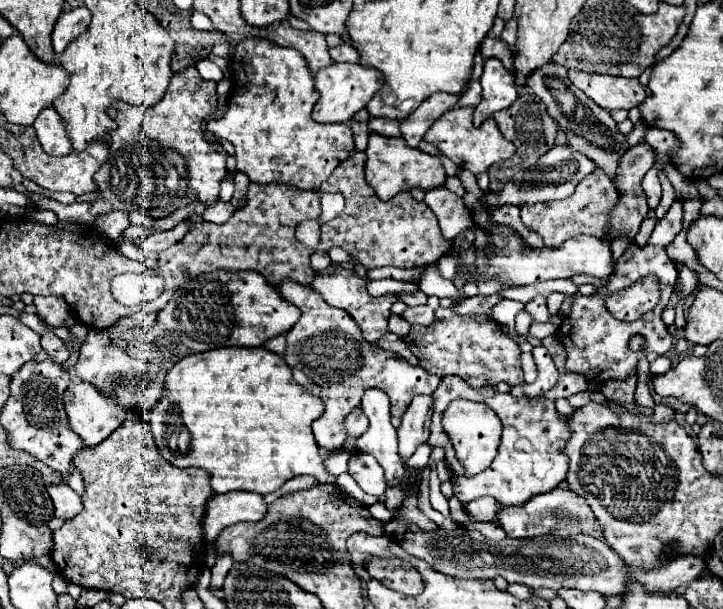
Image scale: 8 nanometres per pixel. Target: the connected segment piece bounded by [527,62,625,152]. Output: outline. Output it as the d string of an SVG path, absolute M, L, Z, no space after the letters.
M547 64L543 68L539 68L537 72L533 72L527 80L527 86L545 102L549 116L567 130L575 130L577 134L585 136L589 142L595 142L599 146L603 146L605 150L613 148L615 152L621 150L621 144L625 142L625 136L617 130L613 118L609 116L607 110L603 110L601 106L593 104L593 100L589 100L577 86L573 86L567 78L567 68L561 64Z

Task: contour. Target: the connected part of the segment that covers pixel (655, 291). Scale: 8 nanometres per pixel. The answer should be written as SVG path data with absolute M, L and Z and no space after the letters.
M645 276L645 280L637 280L633 288L625 288L625 292L615 292L605 302L609 306L609 312L617 320L633 322L641 314L655 308L657 300L659 300L659 280L657 276Z

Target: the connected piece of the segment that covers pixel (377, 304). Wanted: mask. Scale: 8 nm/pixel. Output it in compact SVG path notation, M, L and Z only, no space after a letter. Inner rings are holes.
M337 270L335 274L331 276L315 276L309 284L315 292L319 292L327 304L335 306L335 308L343 308L345 312L349 312L349 316L357 322L357 326L361 328L363 332L363 338L369 342L369 344L375 344L381 336L385 336L389 330L387 330L387 320L391 316L389 308L393 302L397 302L397 296L395 294L385 294L385 296L369 296L367 294L367 282L351 272L351 270Z

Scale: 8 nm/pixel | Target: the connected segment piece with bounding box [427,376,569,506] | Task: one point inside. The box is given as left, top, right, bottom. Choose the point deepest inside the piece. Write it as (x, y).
(530, 461)

